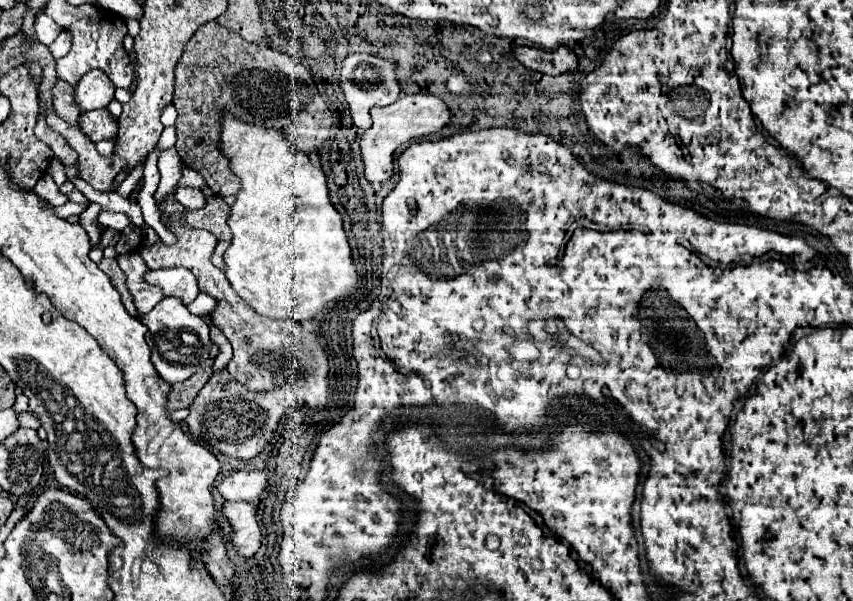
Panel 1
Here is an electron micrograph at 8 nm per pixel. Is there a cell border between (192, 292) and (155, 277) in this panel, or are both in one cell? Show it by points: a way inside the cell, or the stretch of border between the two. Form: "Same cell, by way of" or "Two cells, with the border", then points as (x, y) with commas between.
Same cell, by way of (188, 275)

